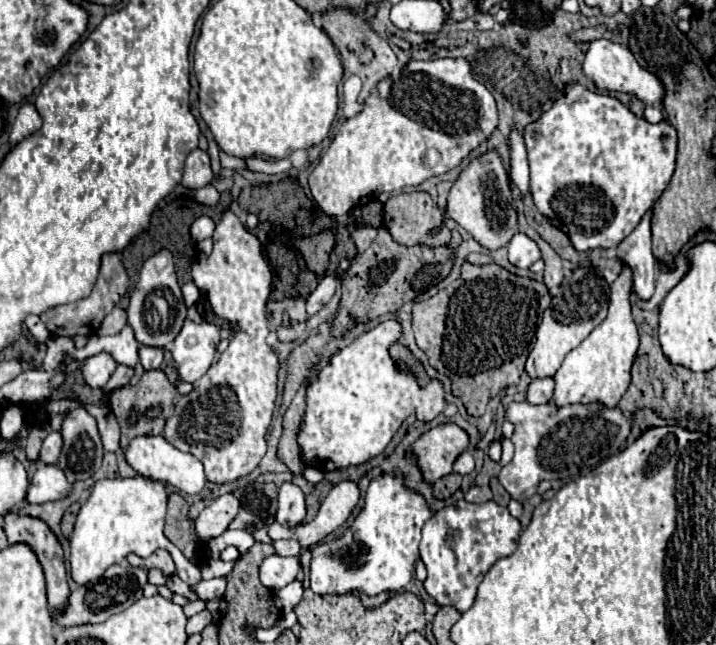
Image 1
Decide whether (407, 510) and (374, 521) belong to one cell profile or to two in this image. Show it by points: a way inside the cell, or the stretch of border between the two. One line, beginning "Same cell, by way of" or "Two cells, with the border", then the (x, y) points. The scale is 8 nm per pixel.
Same cell, by way of (385, 505)

